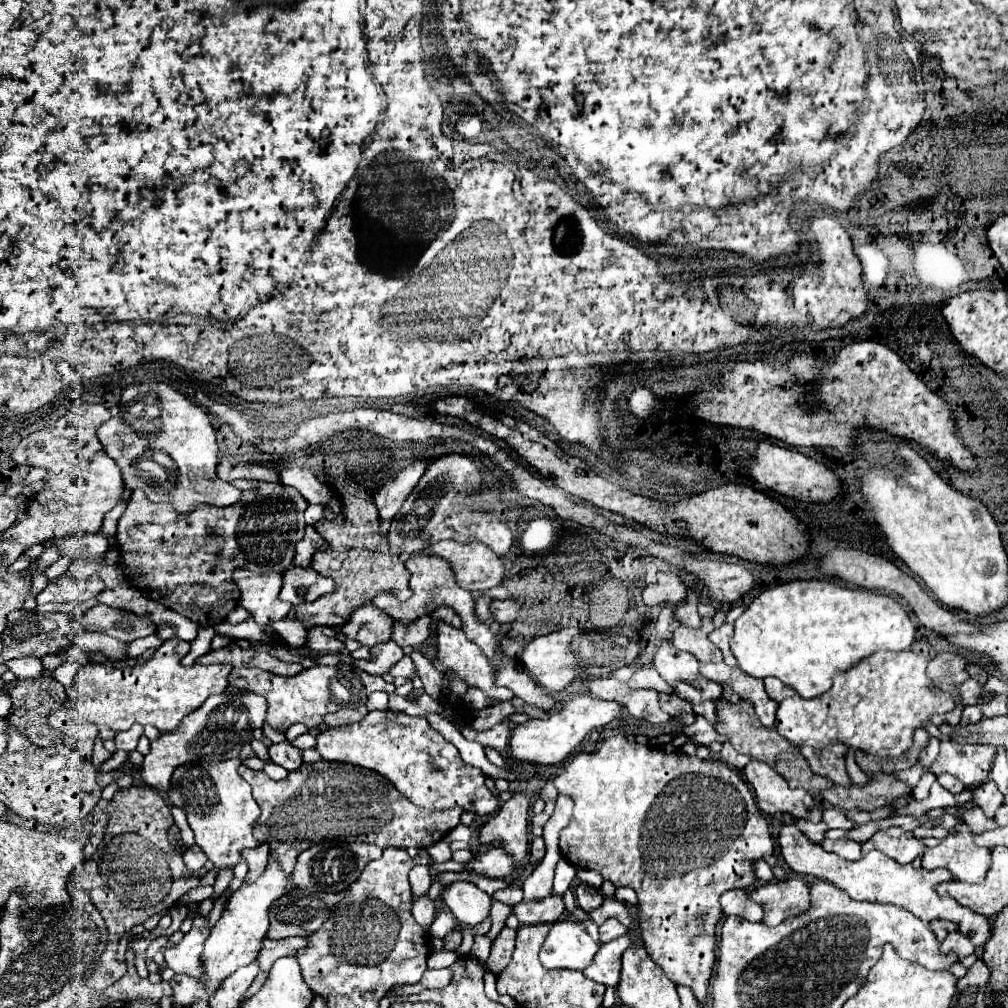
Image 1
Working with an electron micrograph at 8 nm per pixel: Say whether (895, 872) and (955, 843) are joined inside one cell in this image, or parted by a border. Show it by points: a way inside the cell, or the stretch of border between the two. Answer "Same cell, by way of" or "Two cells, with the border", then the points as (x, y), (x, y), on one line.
Two cells, with the border (922, 866), (923, 869), (926, 869), (927, 871), (934, 871), (938, 868), (946, 869), (947, 871), (950, 871), (950, 874), (953, 875), (954, 878)

